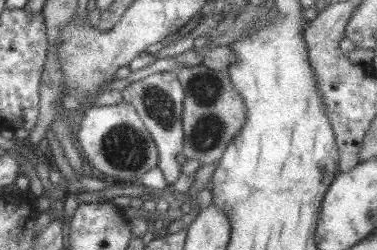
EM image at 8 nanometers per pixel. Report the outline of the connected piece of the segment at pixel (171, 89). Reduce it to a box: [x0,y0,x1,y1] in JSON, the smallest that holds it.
[120,70,183,185]

